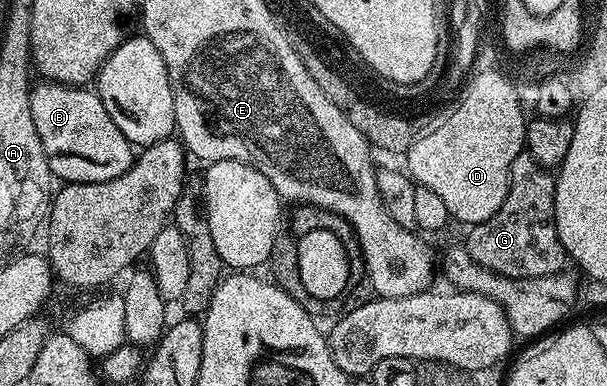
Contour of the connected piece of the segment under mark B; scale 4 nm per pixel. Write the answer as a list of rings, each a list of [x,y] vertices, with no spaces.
[[[40,79],[31,89],[29,110],[33,110],[33,126],[37,126],[37,138],[41,138],[51,175],[58,179],[60,176],[60,181],[69,184],[109,182],[125,174],[135,161],[131,141],[117,130],[117,122],[109,118],[109,110],[105,110],[98,91],[90,87]]]

